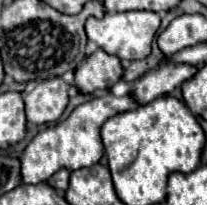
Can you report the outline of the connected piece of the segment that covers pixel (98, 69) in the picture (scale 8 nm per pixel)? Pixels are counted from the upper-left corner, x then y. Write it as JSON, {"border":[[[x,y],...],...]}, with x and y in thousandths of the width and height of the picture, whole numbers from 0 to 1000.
{"border":[[[473,239],[396,298],[367,337],[367,424],[396,454],[454,454],[531,434],[599,366],[599,327],[570,278],[522,268],[502,239]]]}

